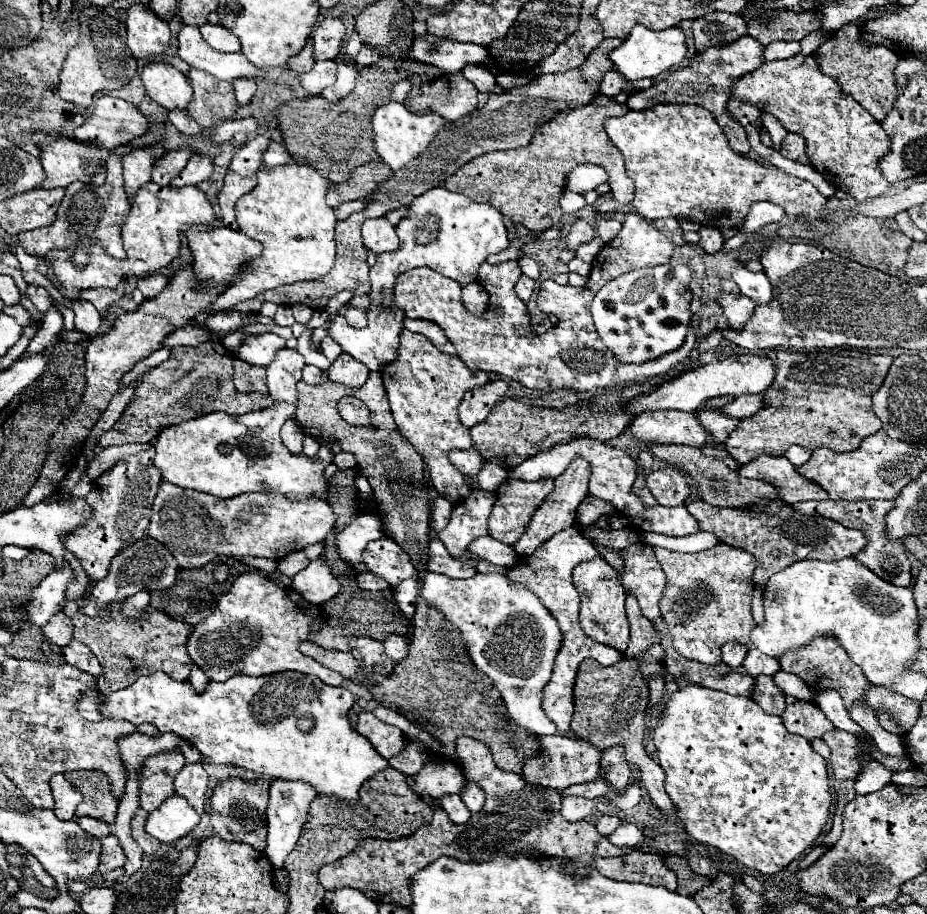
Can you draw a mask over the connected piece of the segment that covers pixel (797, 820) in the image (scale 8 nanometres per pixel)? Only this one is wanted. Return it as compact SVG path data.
M689 686L685 690L677 690L673 692L671 700L667 702L665 710L661 712L661 718L657 722L657 728L653 732L653 742L657 748L657 758L661 768L665 770L665 790L671 796L673 804L679 810L679 816L685 824L685 830L699 842L713 846L729 856L733 856L735 860L739 860L741 864L745 864L749 870L757 870L761 874L775 874L779 870L783 870L785 866L789 866L795 858L799 858L807 848L811 848L815 844L815 840L819 838L819 834L823 832L827 818L829 818L829 806L831 806L831 794L829 794L829 774L827 774L827 760L823 760L813 748L811 742L803 736L791 734L779 716L771 716L767 712L763 712L763 708L757 706L757 702L753 702L751 698L745 696L731 696L719 690L709 690L703 686Z

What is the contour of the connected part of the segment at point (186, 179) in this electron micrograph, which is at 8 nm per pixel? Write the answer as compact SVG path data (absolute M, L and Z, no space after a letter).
M193 154L187 162L187 166L171 180L171 186L181 188L181 186L197 186L199 182L207 180L213 170L213 160L203 156L203 154Z

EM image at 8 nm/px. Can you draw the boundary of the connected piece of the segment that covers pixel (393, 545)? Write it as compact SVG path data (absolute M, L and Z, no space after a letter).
M379 538L369 542L363 552L363 562L373 574L385 578L391 586L397 586L399 582L415 574L411 558L407 558L403 548L391 538Z

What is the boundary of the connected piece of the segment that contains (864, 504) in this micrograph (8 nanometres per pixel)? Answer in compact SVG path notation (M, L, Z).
M819 500L819 502L801 502L795 504L795 510L803 510L803 514L819 514L827 516L845 528L855 528L861 530L867 538L867 546L863 552L859 552L855 558L865 564L869 570L873 570L877 576L881 576L887 582L893 582L897 586L911 586L911 564L905 552L903 542L895 542L893 538L887 536L885 530L885 514L895 506L895 500L859 500L859 502L835 502L835 500Z

